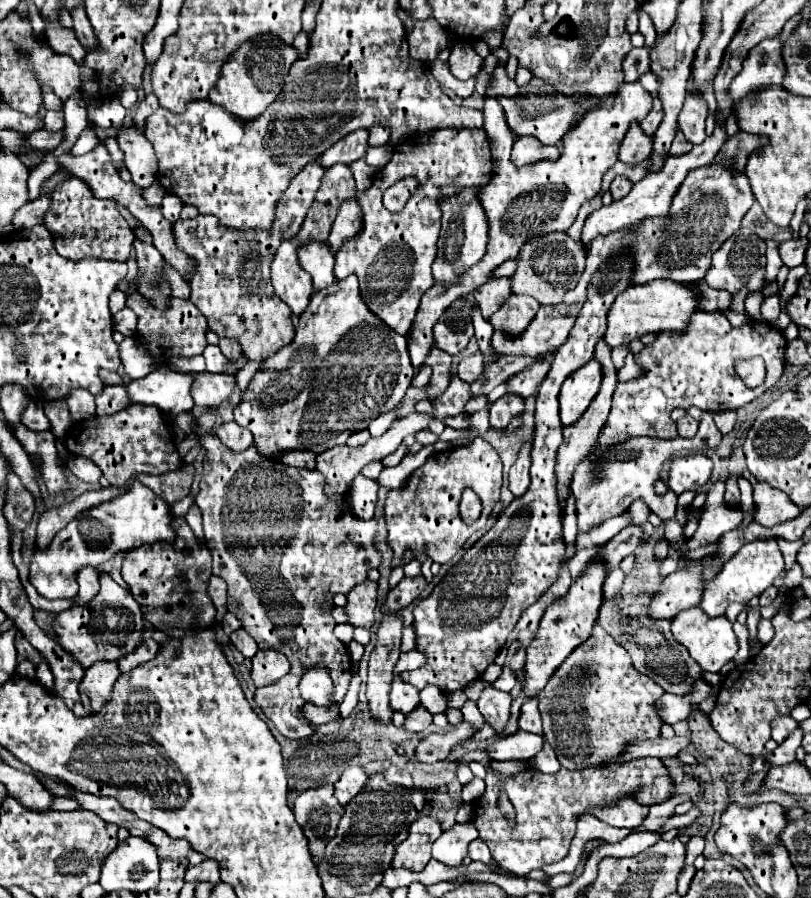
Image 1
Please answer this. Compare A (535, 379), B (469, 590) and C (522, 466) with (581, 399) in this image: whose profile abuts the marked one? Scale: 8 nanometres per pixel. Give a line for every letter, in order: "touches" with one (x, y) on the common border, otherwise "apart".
A: apart
B: touches (562, 385)
C: apart

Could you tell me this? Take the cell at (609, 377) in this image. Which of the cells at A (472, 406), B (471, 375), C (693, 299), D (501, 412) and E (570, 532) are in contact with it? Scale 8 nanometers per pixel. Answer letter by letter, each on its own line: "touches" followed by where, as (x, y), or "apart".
A: apart
B: apart
C: touches (607, 343)
D: apart
E: touches (566, 498)

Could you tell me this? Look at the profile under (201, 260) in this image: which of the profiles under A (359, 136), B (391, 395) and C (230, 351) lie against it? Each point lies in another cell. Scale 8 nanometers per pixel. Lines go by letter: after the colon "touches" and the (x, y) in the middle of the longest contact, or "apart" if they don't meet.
A: touches (321, 163)
B: touches (283, 346)
C: touches (235, 343)

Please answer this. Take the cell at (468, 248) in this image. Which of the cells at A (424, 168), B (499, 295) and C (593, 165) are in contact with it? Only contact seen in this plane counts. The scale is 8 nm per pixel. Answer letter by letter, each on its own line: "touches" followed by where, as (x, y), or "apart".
A: touches (440, 228)
B: apart
C: touches (485, 246)

